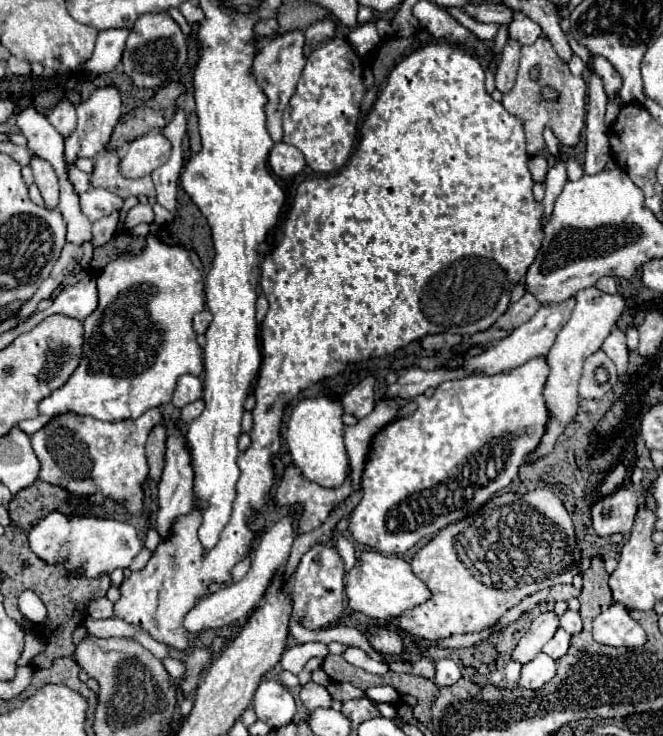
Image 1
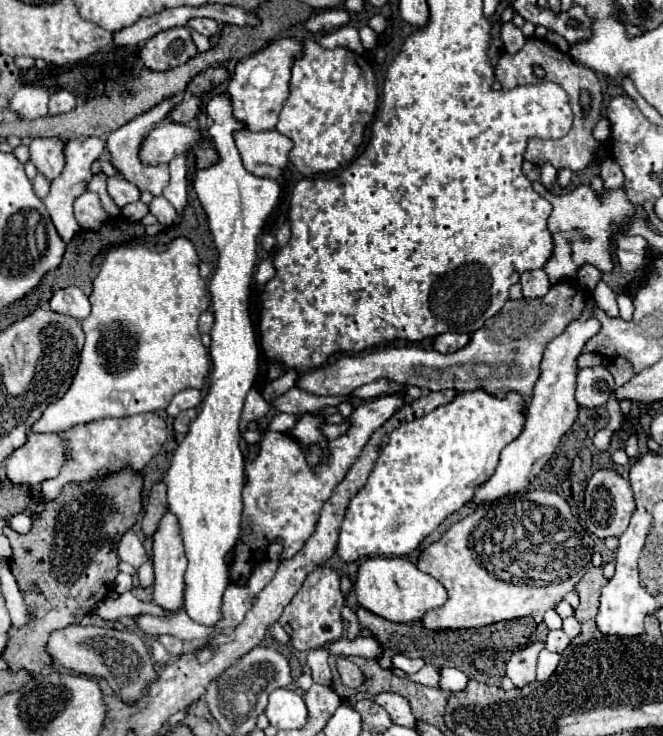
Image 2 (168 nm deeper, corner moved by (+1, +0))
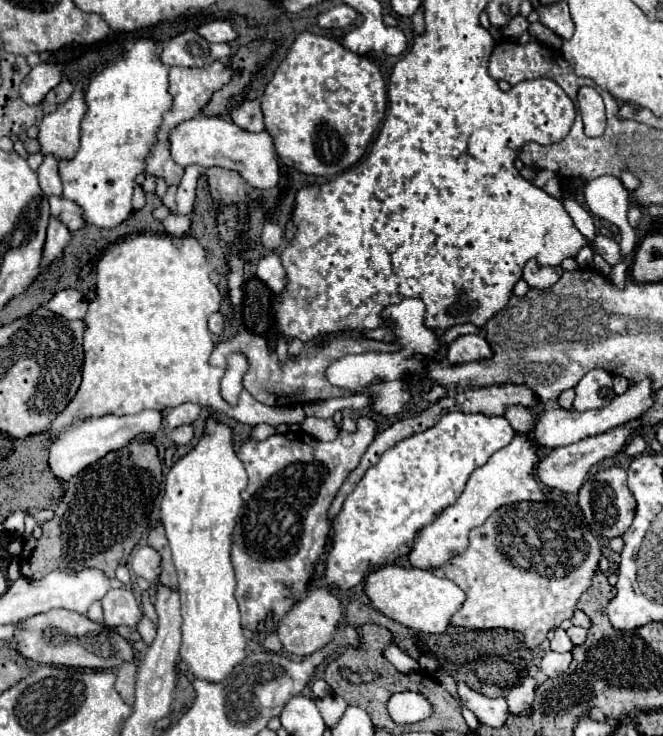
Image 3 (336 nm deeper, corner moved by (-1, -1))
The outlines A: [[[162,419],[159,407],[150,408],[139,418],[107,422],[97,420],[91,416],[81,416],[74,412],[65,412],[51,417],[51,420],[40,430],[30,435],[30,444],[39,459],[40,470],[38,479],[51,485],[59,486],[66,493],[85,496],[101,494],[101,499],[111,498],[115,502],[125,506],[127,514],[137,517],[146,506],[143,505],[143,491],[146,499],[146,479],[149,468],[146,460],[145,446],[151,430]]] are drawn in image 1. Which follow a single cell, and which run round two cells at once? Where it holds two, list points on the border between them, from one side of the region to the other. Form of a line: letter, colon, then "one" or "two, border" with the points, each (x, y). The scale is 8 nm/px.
A: one

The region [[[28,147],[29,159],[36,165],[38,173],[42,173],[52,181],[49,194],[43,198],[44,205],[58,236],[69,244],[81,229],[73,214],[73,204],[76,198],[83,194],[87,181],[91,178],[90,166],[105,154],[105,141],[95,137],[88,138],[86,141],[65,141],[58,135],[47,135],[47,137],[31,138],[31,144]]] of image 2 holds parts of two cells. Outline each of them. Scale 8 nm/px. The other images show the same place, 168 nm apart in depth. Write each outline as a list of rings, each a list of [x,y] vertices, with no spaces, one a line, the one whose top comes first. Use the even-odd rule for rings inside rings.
[[[58,135],[31,138],[30,161],[36,165],[38,173],[53,181],[66,167],[65,147],[67,141]]]
[[[91,137],[86,141],[67,141],[65,147],[66,167],[60,173],[60,176],[52,181],[49,194],[46,195],[46,198],[43,198],[44,205],[46,205],[48,215],[50,215],[58,236],[68,244],[81,229],[73,214],[73,204],[76,198],[83,194],[87,181],[91,178],[92,170],[90,166],[104,154],[105,141],[101,138]]]

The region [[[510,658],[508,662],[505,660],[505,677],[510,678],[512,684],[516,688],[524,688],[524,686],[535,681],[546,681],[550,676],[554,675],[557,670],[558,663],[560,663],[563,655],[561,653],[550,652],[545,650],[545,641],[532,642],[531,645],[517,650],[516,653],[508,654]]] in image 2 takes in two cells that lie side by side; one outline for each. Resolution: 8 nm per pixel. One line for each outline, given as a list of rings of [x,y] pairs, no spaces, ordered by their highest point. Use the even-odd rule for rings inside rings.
[[[537,641],[517,650],[516,653],[508,654],[510,660],[504,662],[505,677],[510,678],[514,687],[524,688],[537,681],[537,660],[542,649],[545,649],[545,641]]]
[[[542,649],[537,660],[537,681],[546,681],[554,675],[563,655],[561,653],[550,652]]]

